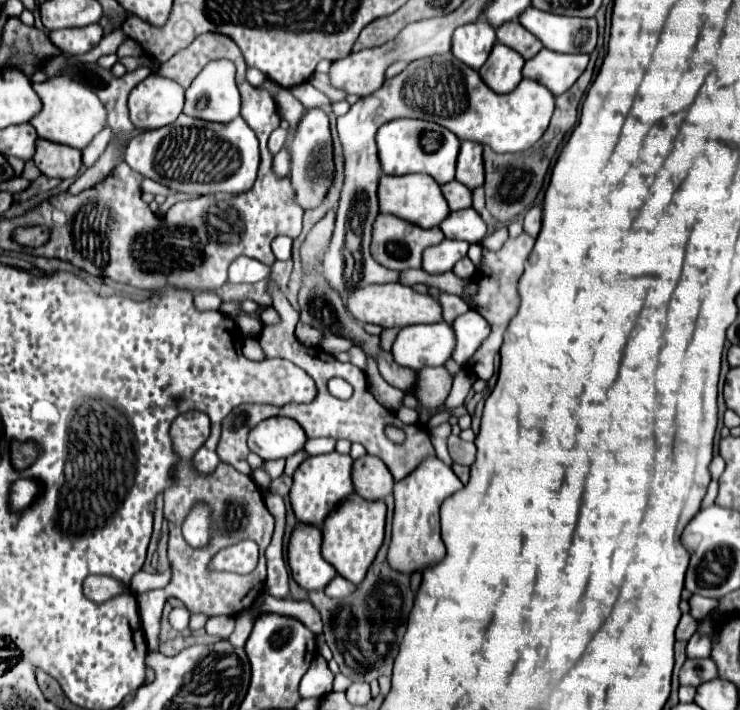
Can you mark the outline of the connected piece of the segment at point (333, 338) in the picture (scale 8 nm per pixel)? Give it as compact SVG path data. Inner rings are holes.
M328 333L328 335L324 335L322 339L320 339L320 343L318 343L324 351L328 351L328 353L340 353L340 351L348 351L350 347L352 347L352 343L348 341L348 339L344 339L344 337L338 337L338 335L332 335L332 333Z

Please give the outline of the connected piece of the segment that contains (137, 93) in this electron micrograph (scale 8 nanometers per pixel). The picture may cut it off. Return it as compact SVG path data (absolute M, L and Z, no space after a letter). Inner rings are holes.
M150 73L142 83L138 83L128 99L130 119L134 127L158 129L176 121L182 113L184 89L158 73Z

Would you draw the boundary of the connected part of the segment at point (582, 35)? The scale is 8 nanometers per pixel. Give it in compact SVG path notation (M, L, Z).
M536 7L524 9L520 23L536 35L542 45L556 53L592 53L596 47L596 19L562 17L540 11Z

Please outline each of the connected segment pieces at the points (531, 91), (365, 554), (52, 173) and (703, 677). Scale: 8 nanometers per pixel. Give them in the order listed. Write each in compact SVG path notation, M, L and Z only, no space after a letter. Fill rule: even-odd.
M452 53L412 61L400 75L386 79L378 91L374 91L368 97L360 97L350 107L350 111L338 117L336 121L338 137L342 143L342 155L344 155L344 187L340 193L340 207L336 215L336 229L332 235L332 243L322 263L324 277L328 279L328 283L344 299L348 297L350 289L346 287L344 281L344 255L342 255L344 237L348 231L354 231L362 239L364 269L362 269L360 287L372 283L396 283L400 279L400 273L380 267L380 263L372 259L368 249L372 223L378 217L376 189L382 169L380 169L374 137L380 125L402 117L434 121L446 127L448 131L456 133L460 141L474 141L480 145L488 145L496 153L516 153L516 151L530 149L544 135L552 111L554 111L554 97L544 85L532 79L522 79L514 91L506 95L498 95L482 83L476 71L472 71Z
M352 493L348 499L340 503L340 507L332 509L328 519L322 525L322 557L334 565L338 575L352 581L354 585L364 579L364 571L368 571L374 561L382 541L384 541L384 521L386 521L386 505L384 501L366 501L360 495Z
M36 139L36 153L32 159L46 177L58 179L76 177L82 167L82 153L78 149L46 139Z
M686 659L686 663L680 669L678 681L680 681L680 685L696 687L696 685L706 683L716 677L718 677L718 671L716 671L716 665L712 659Z

